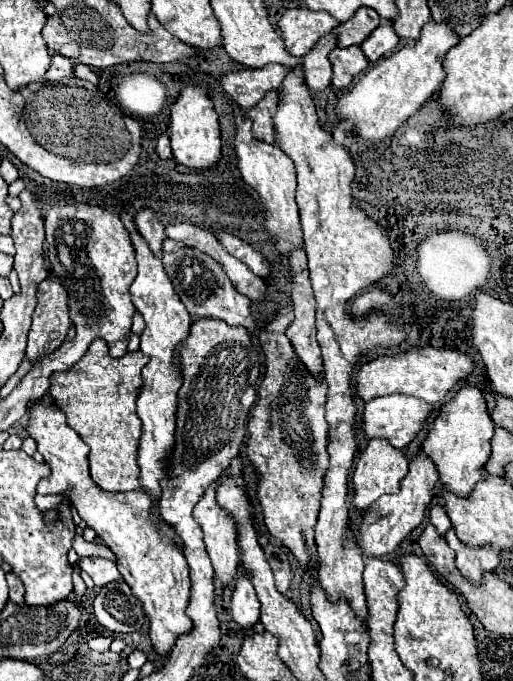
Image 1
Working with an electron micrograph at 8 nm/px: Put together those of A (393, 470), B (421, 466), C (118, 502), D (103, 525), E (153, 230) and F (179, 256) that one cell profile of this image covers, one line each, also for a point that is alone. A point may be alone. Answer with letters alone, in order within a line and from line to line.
A
B
C D
E
F

